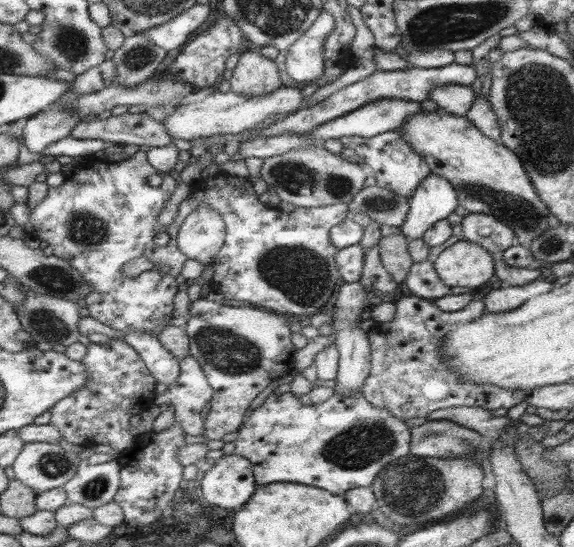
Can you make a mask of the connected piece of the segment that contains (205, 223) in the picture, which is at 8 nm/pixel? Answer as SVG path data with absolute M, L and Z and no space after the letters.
M198 204L181 222L176 246L186 259L214 265L225 236L225 224L218 212L206 204Z

